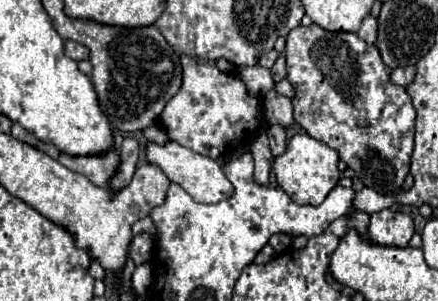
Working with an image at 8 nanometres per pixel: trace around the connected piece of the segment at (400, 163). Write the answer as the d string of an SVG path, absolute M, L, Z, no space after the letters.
M299 25L287 35L285 59L287 79L291 81L295 91L291 99L295 121L313 139L333 147L339 153L339 159L355 171L357 179L365 187L371 187L383 195L397 193L409 173L417 113L407 91L389 81L389 71L381 61L379 49L375 45L367 45L355 33L331 33L321 29L319 25Z

